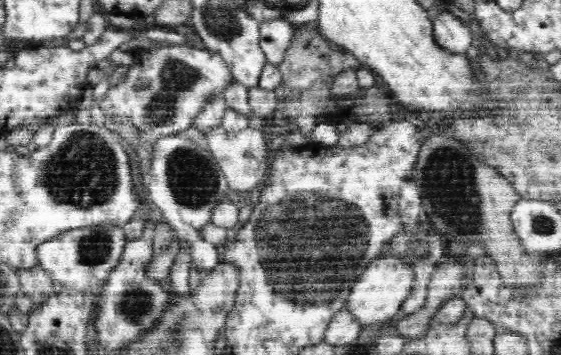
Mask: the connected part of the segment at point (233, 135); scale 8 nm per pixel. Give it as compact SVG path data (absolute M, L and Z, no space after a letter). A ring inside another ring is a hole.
M222 126L217 127L208 135L208 149L218 160L219 167L226 176L229 188L237 192L249 192L251 188L257 188L261 180L267 177L267 168L269 168L270 144L267 144L267 138L261 129L247 127L239 131L225 130Z

